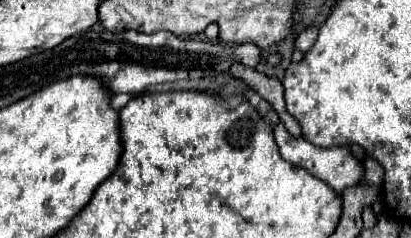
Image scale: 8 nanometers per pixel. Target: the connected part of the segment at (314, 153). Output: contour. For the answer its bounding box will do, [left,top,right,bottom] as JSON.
[275,124,363,192]

